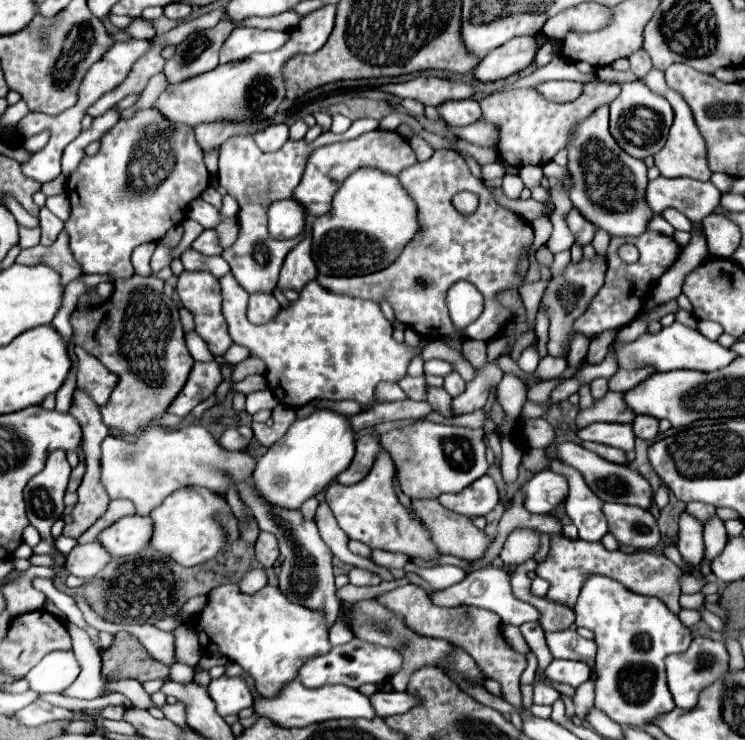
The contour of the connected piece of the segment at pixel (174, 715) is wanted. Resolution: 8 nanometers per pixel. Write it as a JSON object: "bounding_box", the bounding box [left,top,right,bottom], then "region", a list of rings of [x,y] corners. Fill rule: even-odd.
{"bounding_box":[160,703,186,723],"region":[[[176,703],[176,705],[162,705],[160,711],[166,715],[166,719],[174,721],[174,723],[186,723],[186,717],[184,717],[184,705],[182,703]]]}

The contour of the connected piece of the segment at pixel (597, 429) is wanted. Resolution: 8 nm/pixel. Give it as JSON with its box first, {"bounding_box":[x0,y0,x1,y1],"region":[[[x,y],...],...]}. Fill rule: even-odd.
{"bounding_box":[578,423,634,451],"region":[[[592,423],[588,427],[578,429],[578,437],[582,441],[596,441],[610,447],[618,447],[622,451],[634,449],[634,431],[628,423]]]}

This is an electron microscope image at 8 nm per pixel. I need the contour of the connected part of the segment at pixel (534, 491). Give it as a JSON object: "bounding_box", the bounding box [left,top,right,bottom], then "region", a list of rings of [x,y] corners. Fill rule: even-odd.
{"bounding_box":[520,469,568,515],"region":[[[550,469],[532,475],[520,489],[524,493],[524,507],[538,515],[548,515],[568,495],[568,483],[564,477]]]}

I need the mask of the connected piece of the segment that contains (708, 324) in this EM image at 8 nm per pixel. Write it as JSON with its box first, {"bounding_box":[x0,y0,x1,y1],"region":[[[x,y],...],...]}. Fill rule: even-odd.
{"bounding_box":[698,321,724,341],"region":[[[700,321],[700,323],[698,323],[698,331],[700,331],[704,337],[712,339],[712,341],[716,341],[716,339],[724,333],[724,329],[722,329],[716,321]]]}

